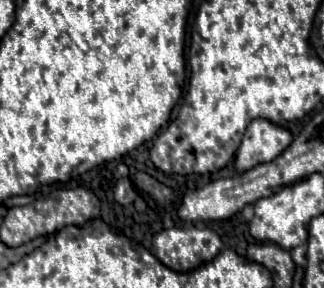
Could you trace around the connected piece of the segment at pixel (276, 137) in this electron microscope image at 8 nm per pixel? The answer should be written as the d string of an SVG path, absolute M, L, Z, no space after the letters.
M254 119L244 133L242 145L234 159L234 167L236 171L254 169L260 163L276 159L290 143L292 135L286 129L276 127L264 119Z

